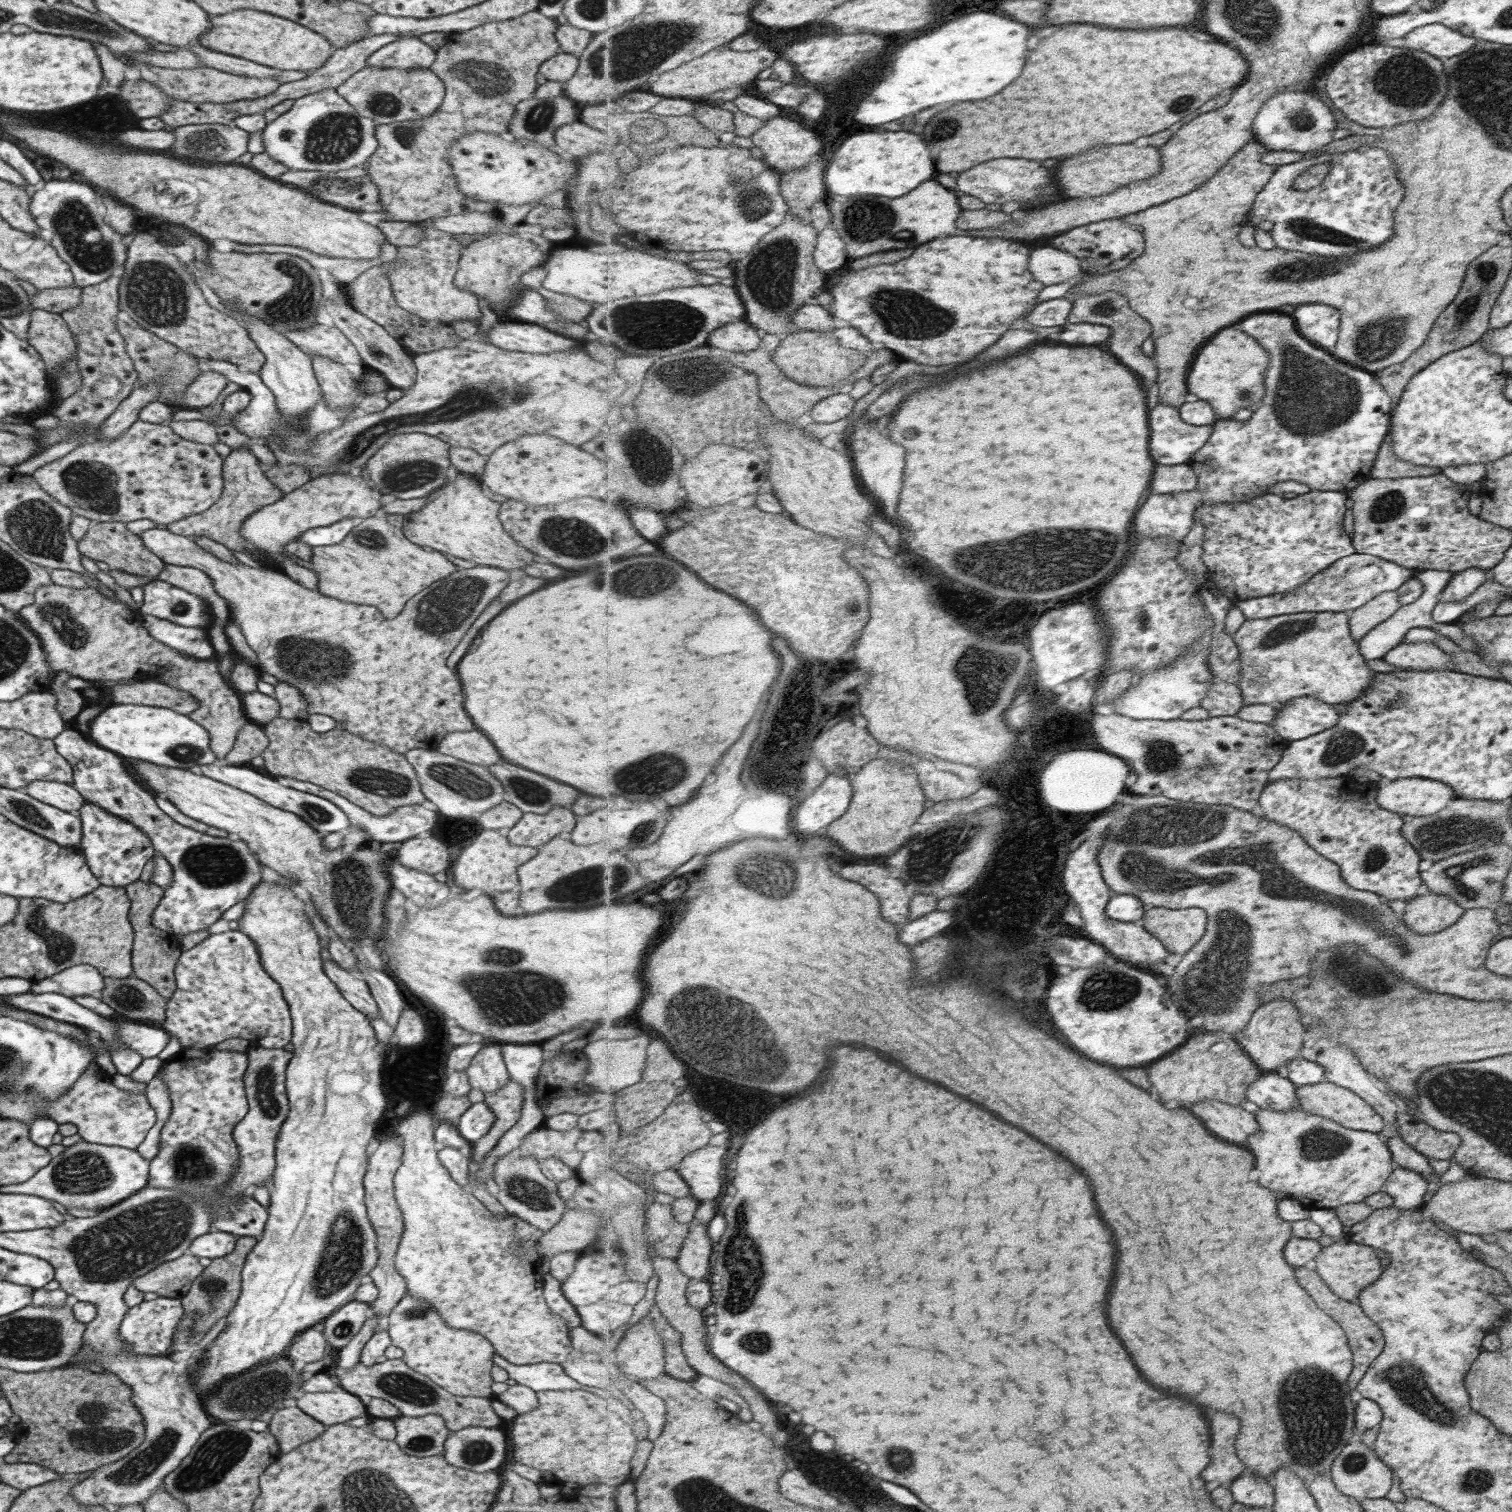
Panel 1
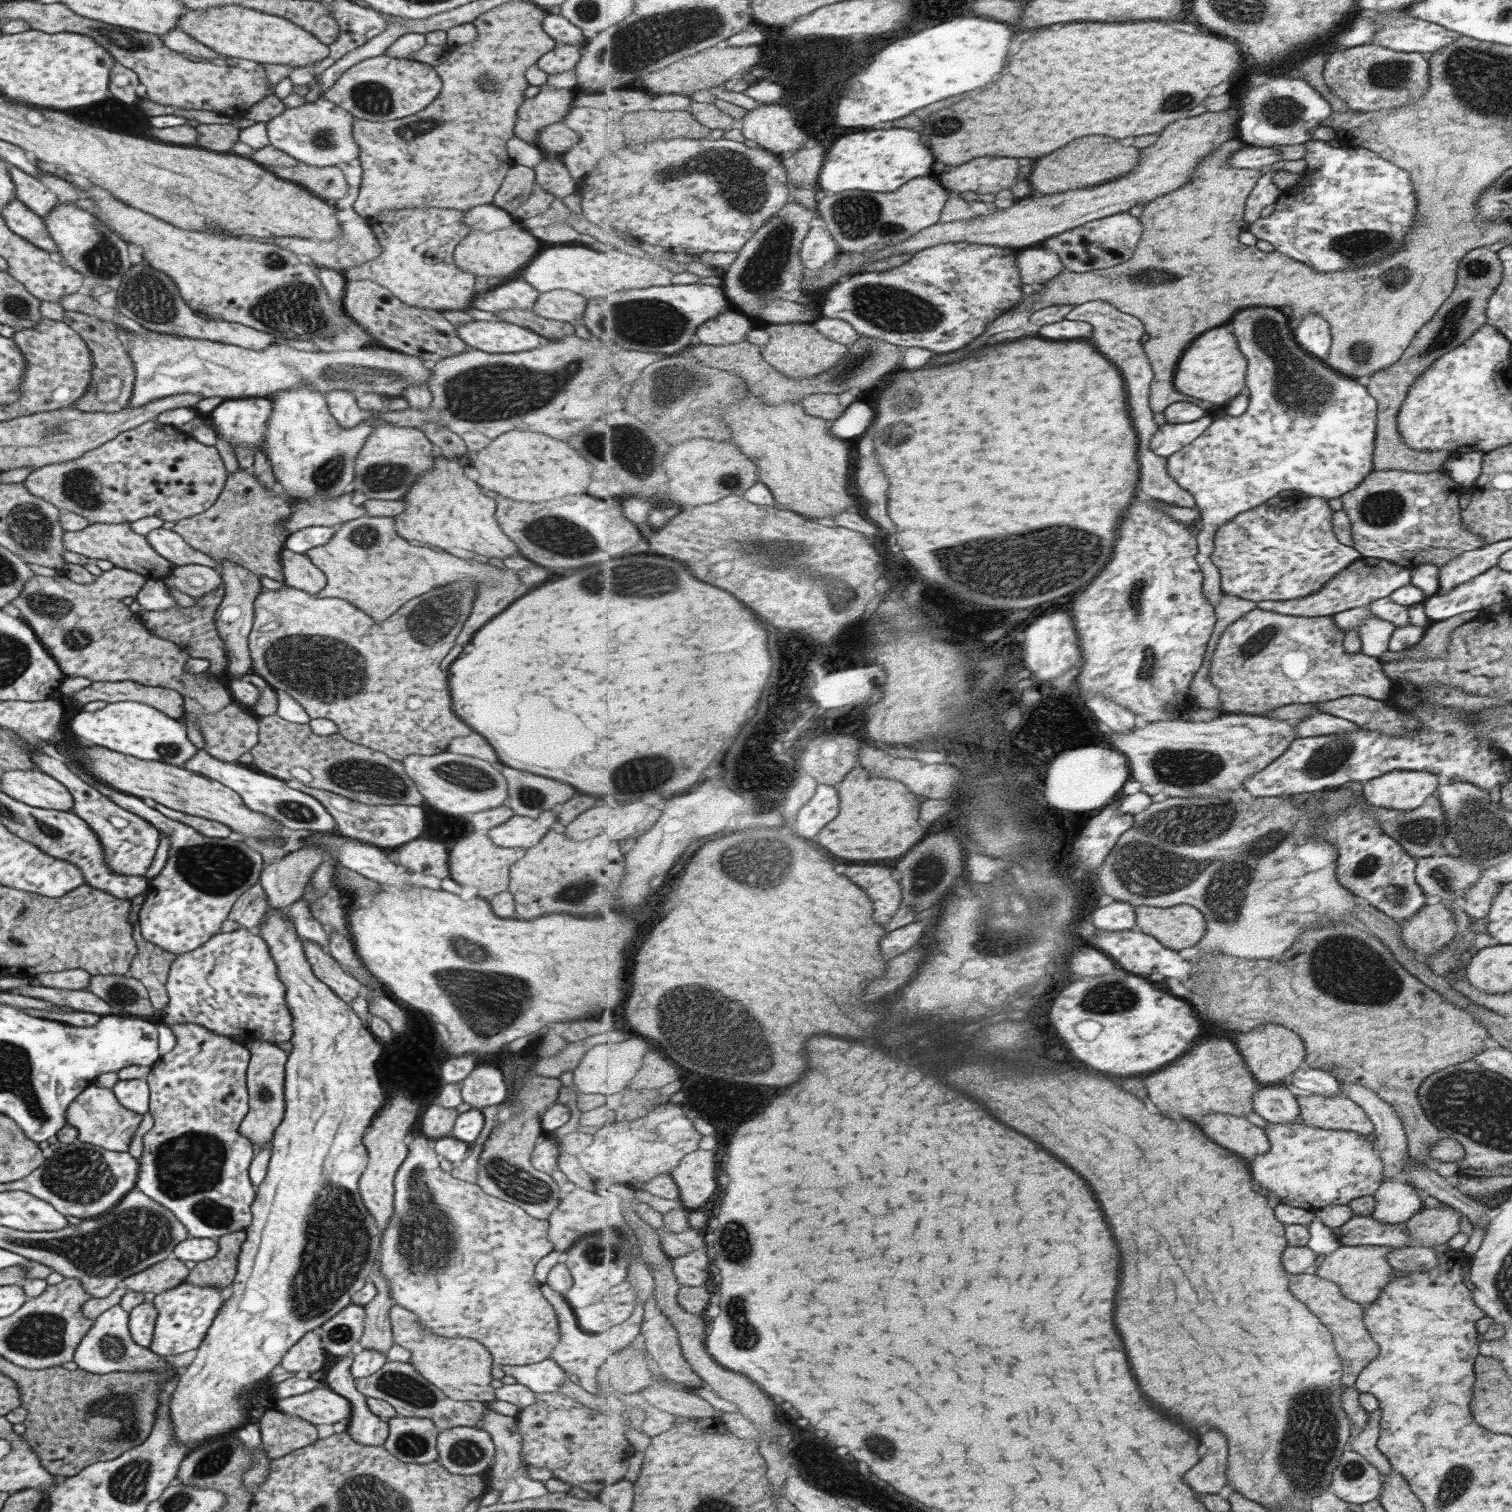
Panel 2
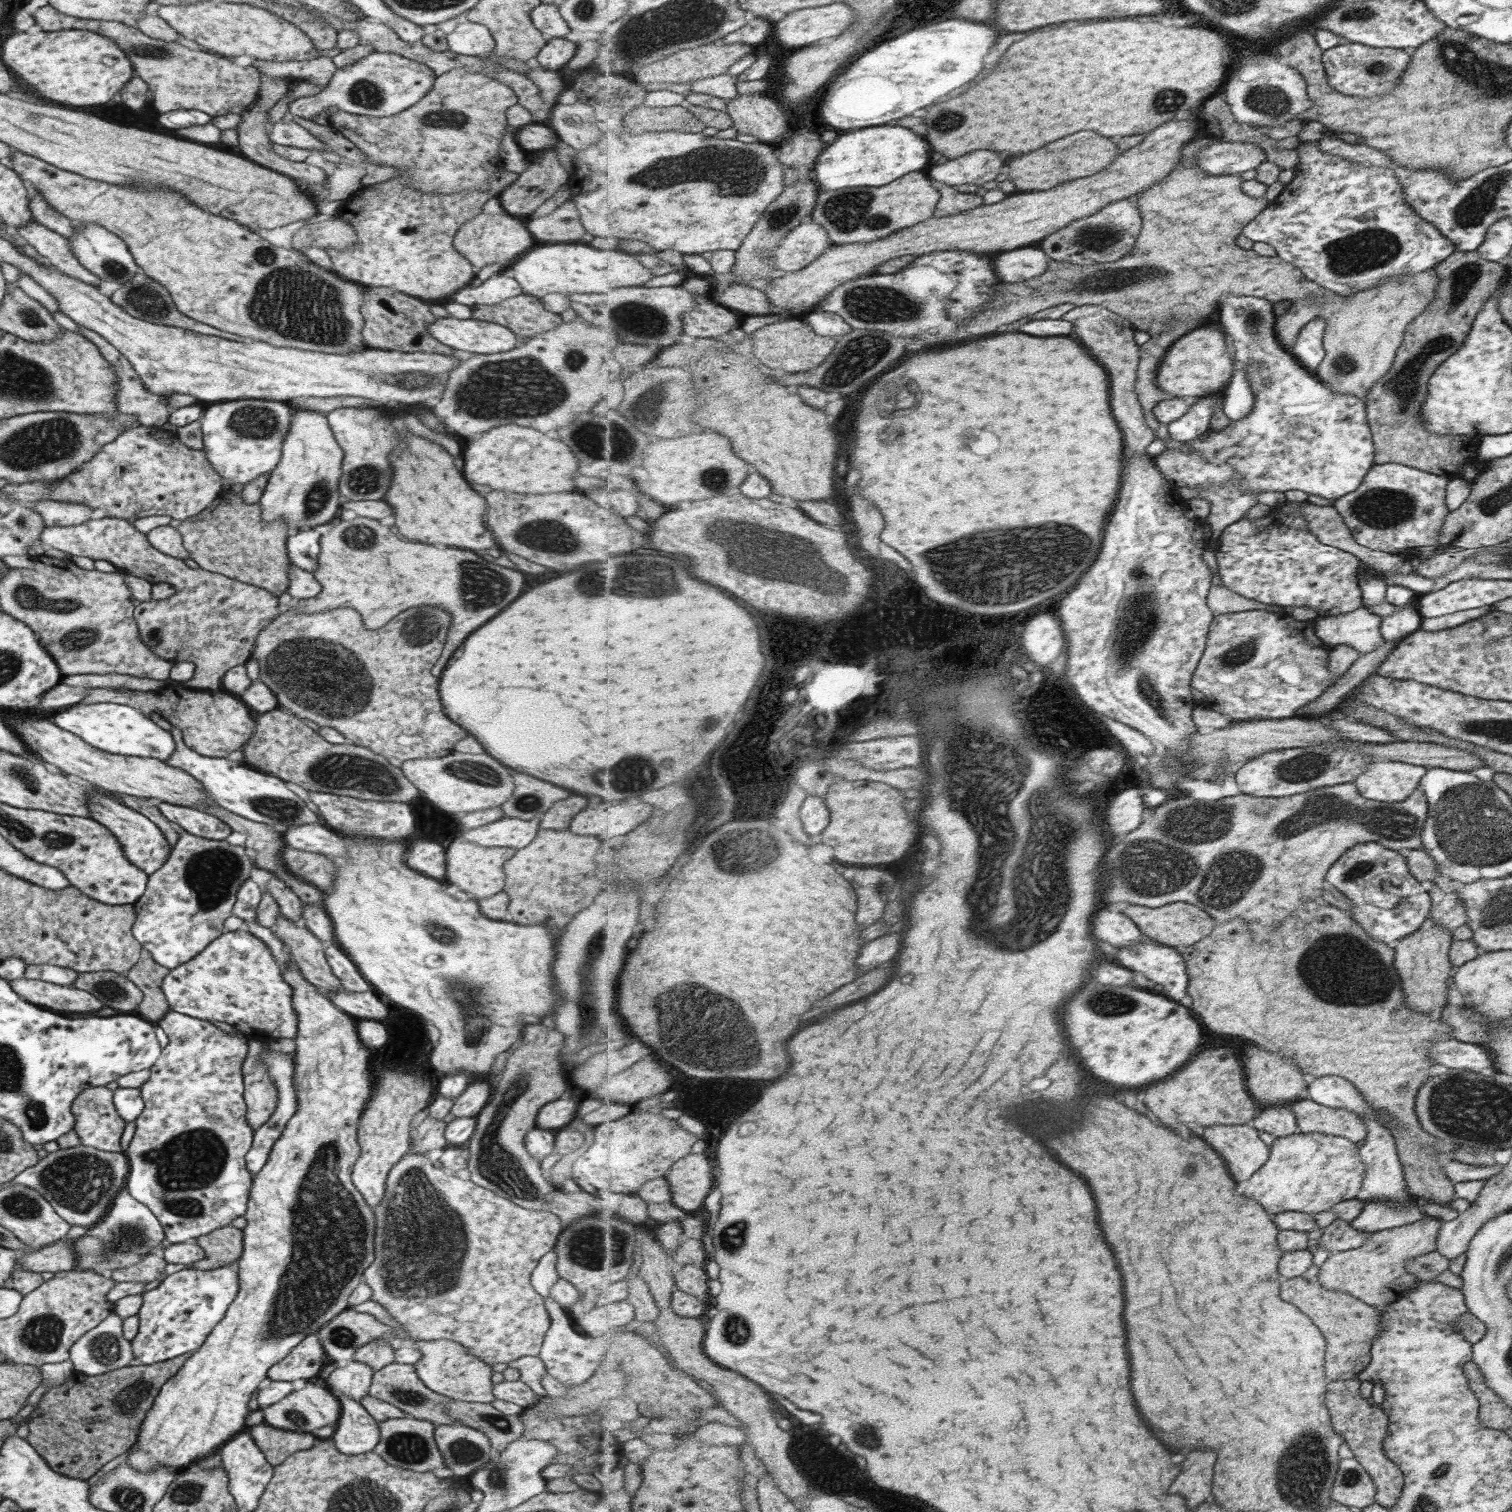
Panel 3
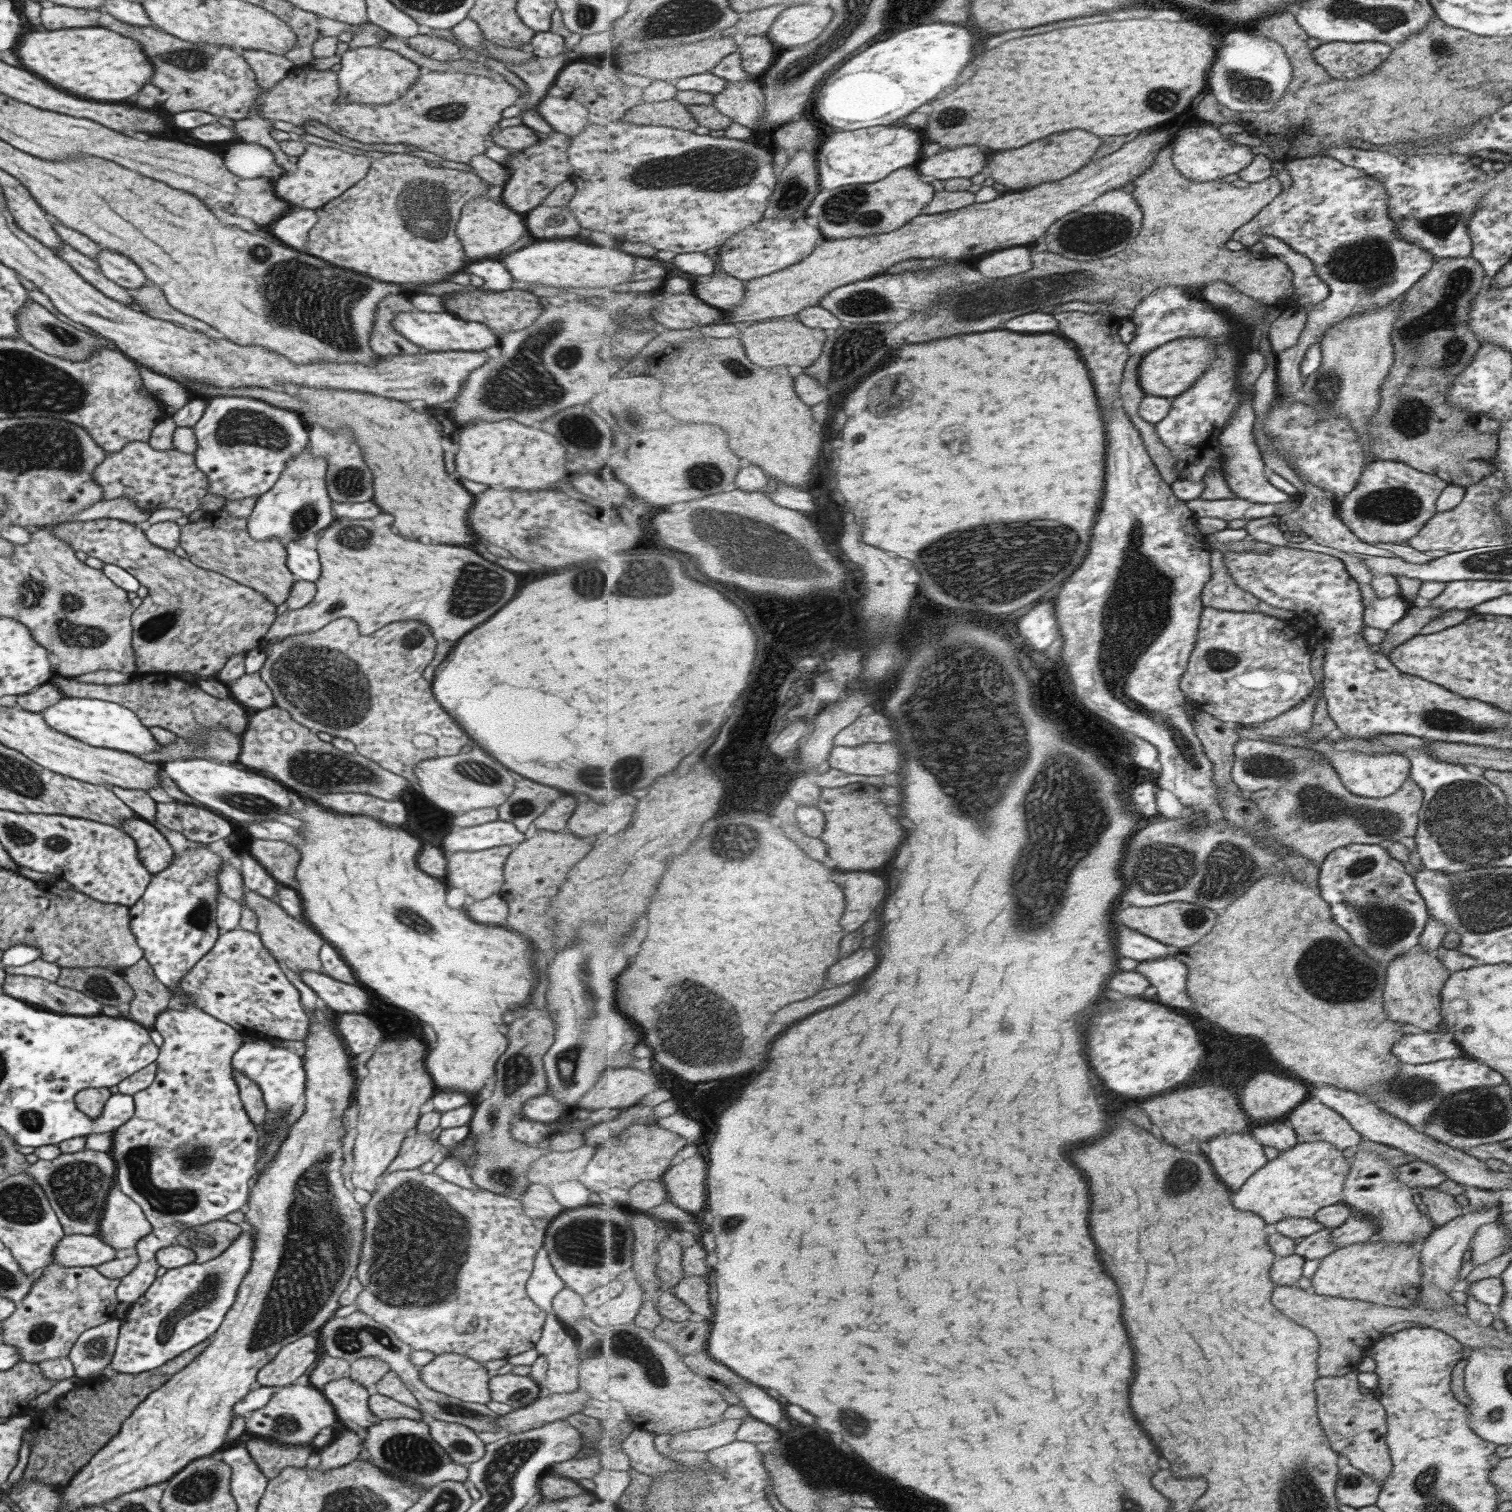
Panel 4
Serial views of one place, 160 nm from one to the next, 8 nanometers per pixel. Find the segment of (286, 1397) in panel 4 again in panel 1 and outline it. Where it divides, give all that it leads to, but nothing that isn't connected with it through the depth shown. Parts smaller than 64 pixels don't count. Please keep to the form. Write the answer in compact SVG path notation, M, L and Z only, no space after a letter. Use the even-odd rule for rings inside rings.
M338 1385L331 1392L303 1393L296 1407L325 1427L367 1415L365 1400Z

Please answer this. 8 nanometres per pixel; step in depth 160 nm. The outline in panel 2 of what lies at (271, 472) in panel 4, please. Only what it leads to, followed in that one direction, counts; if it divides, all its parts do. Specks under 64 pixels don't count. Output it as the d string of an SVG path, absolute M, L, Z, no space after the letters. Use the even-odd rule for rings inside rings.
M269 398L222 400L208 419L216 436L233 446L245 446L266 456L262 444L266 439L266 420L271 412Z

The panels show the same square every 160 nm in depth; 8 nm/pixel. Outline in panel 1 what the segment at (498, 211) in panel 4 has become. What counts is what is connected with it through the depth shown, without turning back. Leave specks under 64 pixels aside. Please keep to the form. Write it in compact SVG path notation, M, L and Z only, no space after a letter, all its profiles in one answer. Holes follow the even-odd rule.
M489 233L469 242L469 245L462 249L453 284L457 288L472 292L477 299L485 299L489 309L499 316L500 320L513 320L513 317L507 315L507 309L511 307L511 292L520 288L519 277L534 267L543 265L546 256L539 252L531 241L521 240L517 235Z

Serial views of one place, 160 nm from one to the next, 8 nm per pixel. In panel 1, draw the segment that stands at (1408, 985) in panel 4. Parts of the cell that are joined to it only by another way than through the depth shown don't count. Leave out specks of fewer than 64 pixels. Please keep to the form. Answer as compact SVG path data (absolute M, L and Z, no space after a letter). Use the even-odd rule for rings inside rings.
M1428 890L1421 896L1406 900L1402 922L1413 932L1426 935L1451 927L1464 910L1450 896Z

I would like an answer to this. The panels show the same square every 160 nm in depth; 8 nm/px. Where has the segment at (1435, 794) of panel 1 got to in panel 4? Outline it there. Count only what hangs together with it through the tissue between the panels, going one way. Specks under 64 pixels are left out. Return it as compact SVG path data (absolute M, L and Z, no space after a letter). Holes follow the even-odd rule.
M1354 751L1339 752L1327 760L1334 768L1339 782L1351 794L1367 798L1385 798L1394 795L1410 774L1410 762L1399 754L1371 755Z

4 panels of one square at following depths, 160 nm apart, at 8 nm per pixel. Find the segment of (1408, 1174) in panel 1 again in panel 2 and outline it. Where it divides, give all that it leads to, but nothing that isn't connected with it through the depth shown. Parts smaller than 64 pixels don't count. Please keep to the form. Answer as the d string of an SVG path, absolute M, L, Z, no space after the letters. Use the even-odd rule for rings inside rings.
M1384 1178L1372 1196L1375 1209L1369 1216L1383 1224L1406 1223L1421 1210L1422 1195L1406 1179Z

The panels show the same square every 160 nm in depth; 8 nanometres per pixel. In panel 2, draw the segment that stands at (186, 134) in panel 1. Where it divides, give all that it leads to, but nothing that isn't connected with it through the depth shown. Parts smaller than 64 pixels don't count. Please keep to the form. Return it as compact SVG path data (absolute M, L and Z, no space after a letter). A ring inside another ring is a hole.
M198 124L195 128L197 140L190 146L205 148L213 152L230 153L238 140L238 129L228 124Z

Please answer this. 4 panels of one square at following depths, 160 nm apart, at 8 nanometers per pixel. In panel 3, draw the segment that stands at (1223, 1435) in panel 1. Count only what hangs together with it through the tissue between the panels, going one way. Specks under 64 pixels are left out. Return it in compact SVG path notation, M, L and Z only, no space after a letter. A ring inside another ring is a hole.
M1191 1452L1191 1456L1183 1462L1183 1474L1171 1486L1171 1494L1183 1494L1191 1508L1205 1502L1213 1490L1215 1462L1215 1452Z

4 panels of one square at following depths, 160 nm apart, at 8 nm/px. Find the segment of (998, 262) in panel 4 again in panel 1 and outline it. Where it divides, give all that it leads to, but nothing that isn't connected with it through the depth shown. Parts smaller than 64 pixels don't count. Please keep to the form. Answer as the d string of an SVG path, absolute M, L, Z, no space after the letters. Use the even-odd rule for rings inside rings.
M1053 246L1033 250L1030 258L1030 272L1047 286L1061 284L1084 275L1079 258Z

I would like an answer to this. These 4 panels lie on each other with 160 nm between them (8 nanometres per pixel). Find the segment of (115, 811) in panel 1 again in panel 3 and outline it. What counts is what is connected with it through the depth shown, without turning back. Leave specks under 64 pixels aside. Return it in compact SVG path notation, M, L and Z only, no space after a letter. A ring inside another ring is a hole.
M176 828L178 839L172 846L163 866L148 875L143 894L132 904L135 918L131 934L141 948L161 966L172 969L198 955L207 944L222 933L224 920L232 914L239 885L249 878L252 860L241 845L231 845L224 840L209 840Z

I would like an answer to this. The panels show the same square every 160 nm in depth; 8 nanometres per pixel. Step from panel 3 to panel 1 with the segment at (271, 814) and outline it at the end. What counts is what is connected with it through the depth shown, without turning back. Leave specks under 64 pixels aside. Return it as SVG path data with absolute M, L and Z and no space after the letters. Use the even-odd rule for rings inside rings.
M217 761L215 763L200 766L201 774L207 778L218 781L229 787L245 792L264 803L270 804L273 808L292 812L303 819L307 824L321 835L326 835L330 832L337 832L346 828L350 822L347 815L331 801L325 800L322 797L311 795L307 792L300 792L293 788L280 786L272 776L264 776L254 771L249 765L225 765Z

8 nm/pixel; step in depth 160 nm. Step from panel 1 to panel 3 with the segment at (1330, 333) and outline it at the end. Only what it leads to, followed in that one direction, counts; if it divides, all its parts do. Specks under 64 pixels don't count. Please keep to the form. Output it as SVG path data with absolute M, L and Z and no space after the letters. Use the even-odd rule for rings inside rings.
M1312 319L1308 324L1304 324L1298 330L1290 348L1290 351L1298 357L1298 363L1310 373L1315 371L1316 366L1324 357L1322 346L1323 326L1322 319Z

